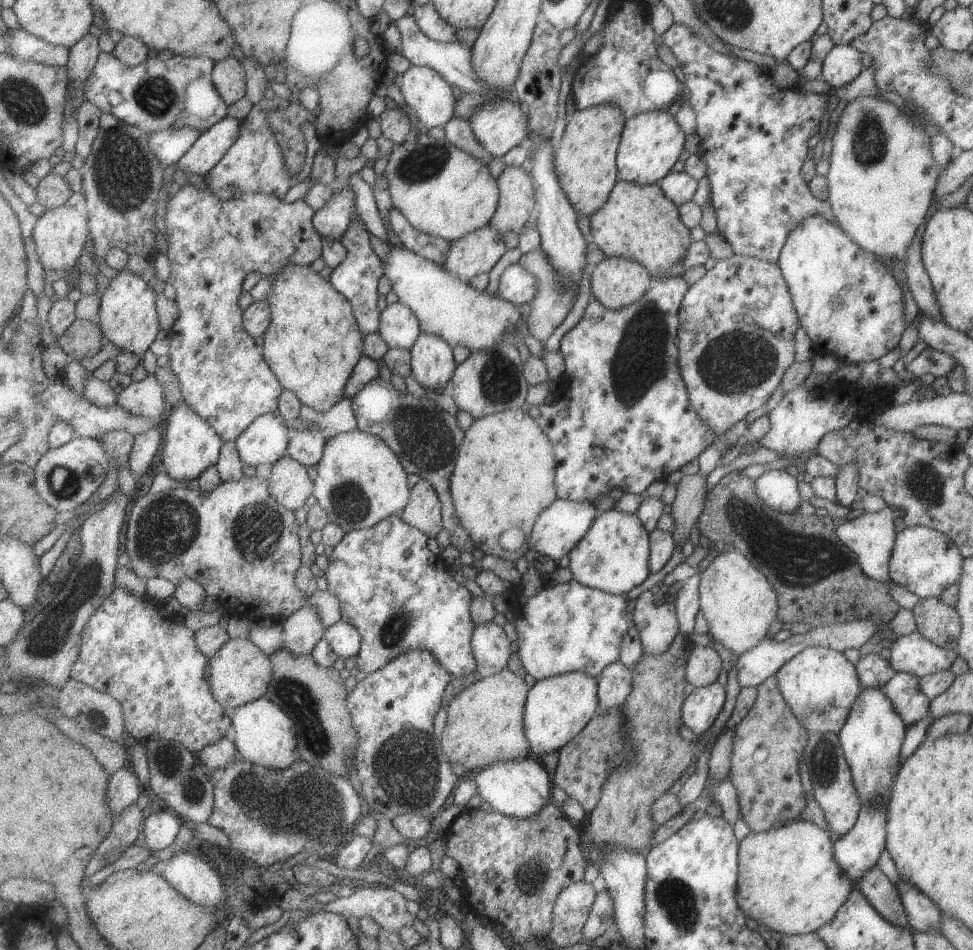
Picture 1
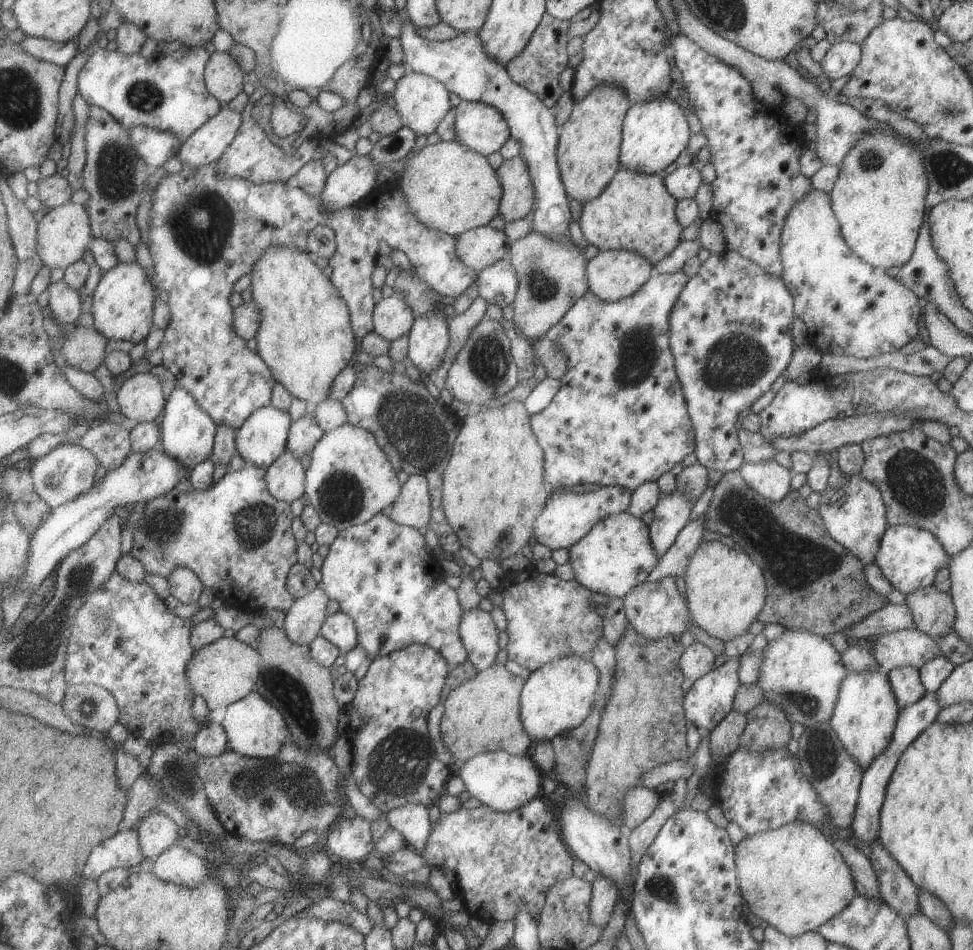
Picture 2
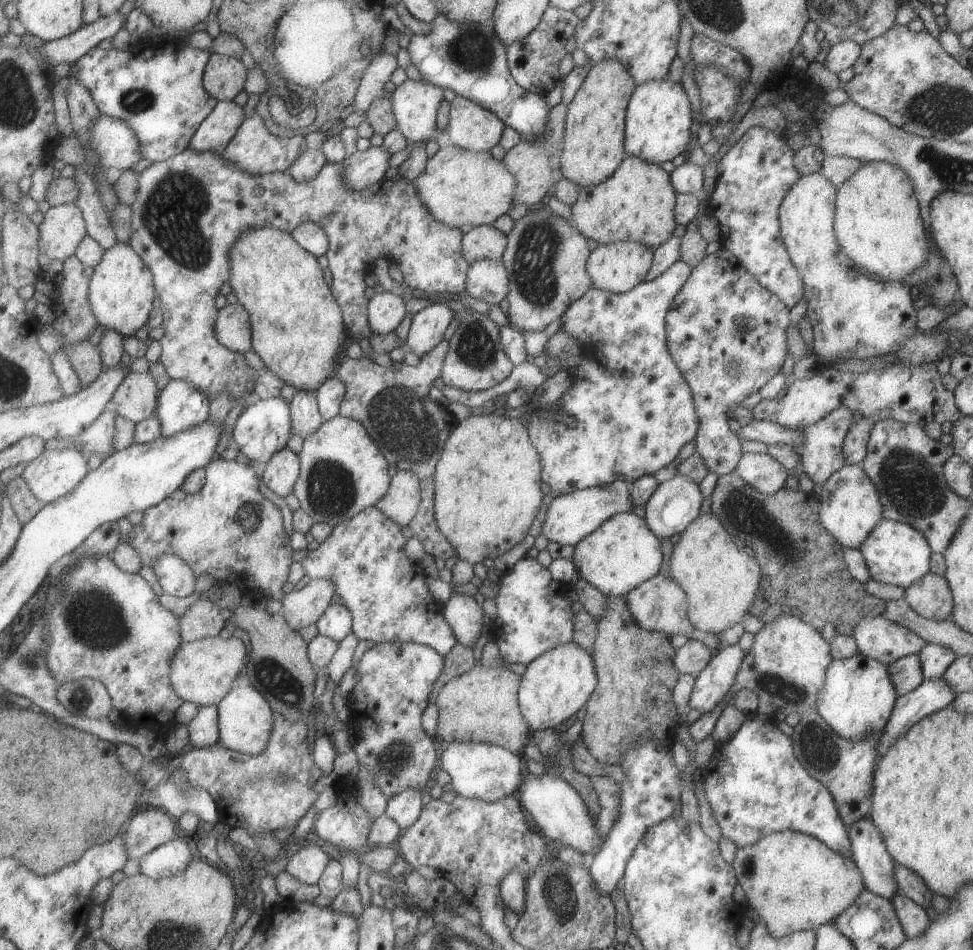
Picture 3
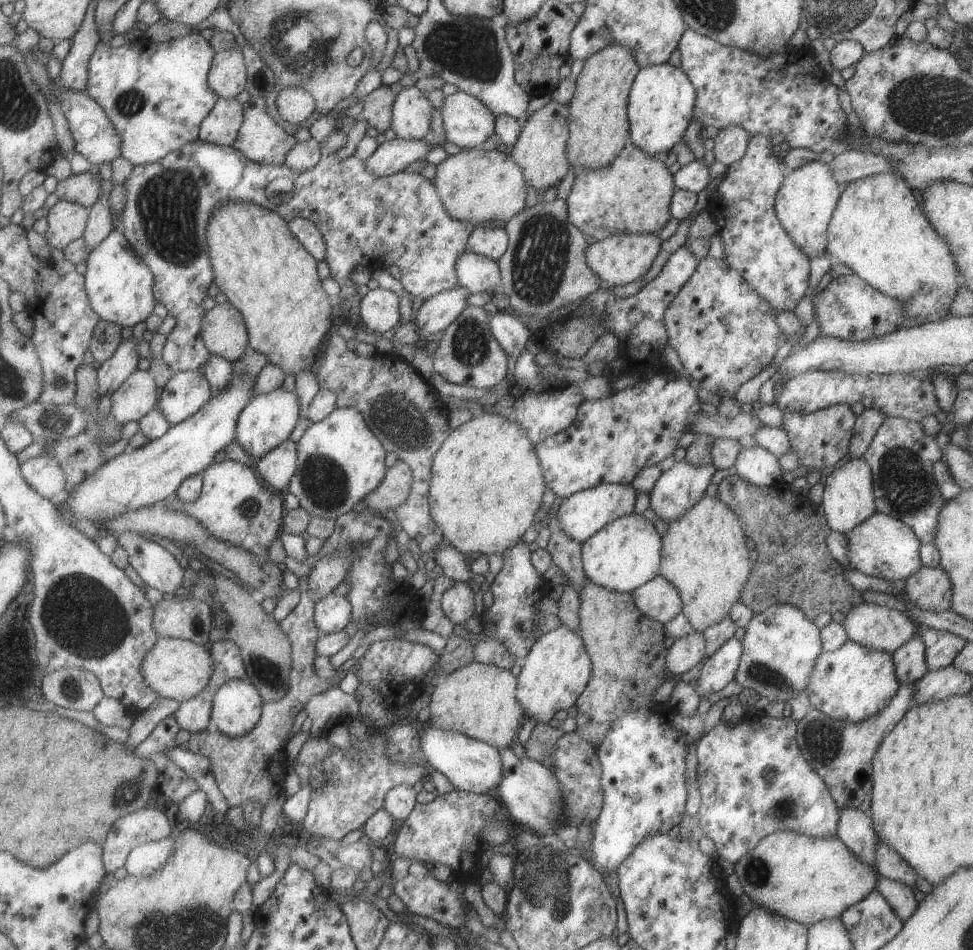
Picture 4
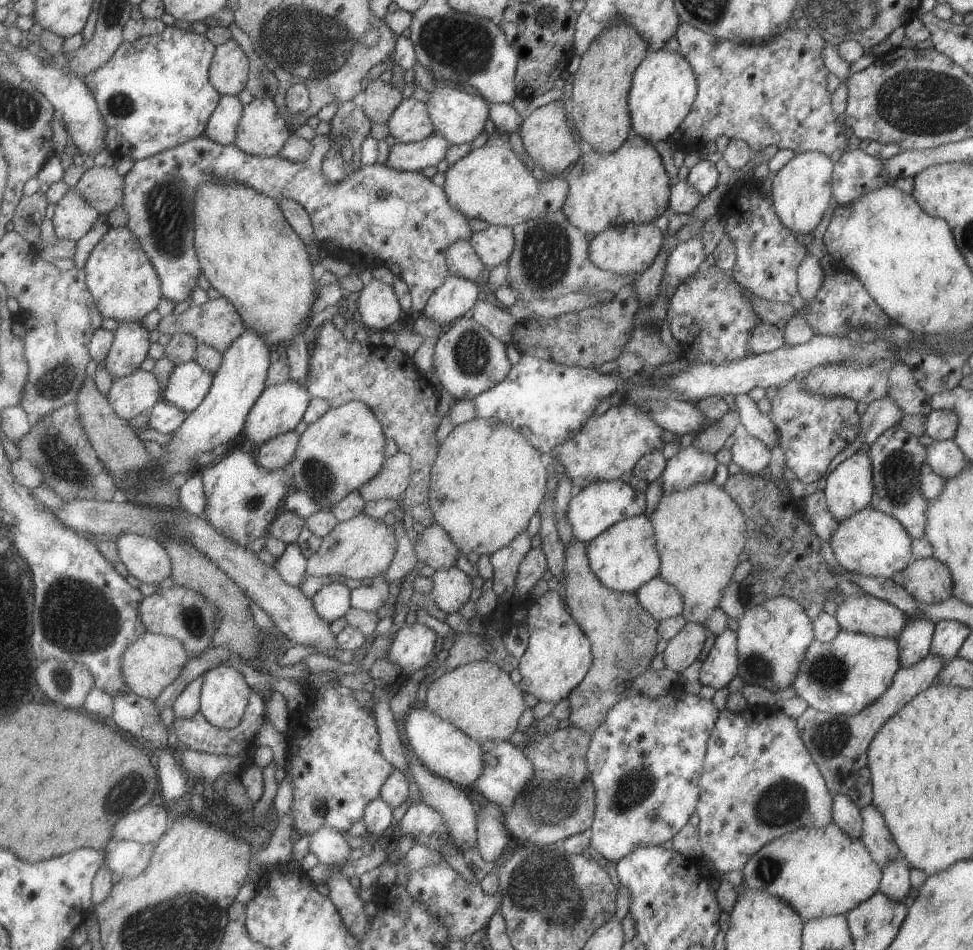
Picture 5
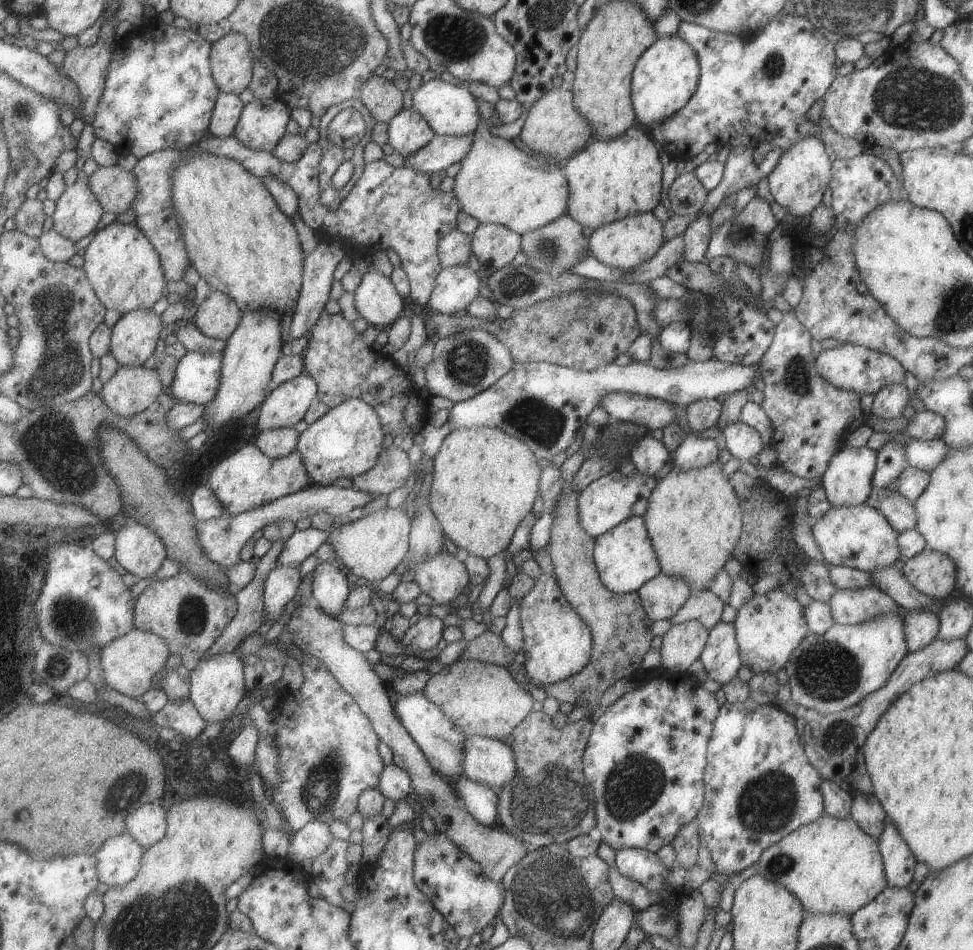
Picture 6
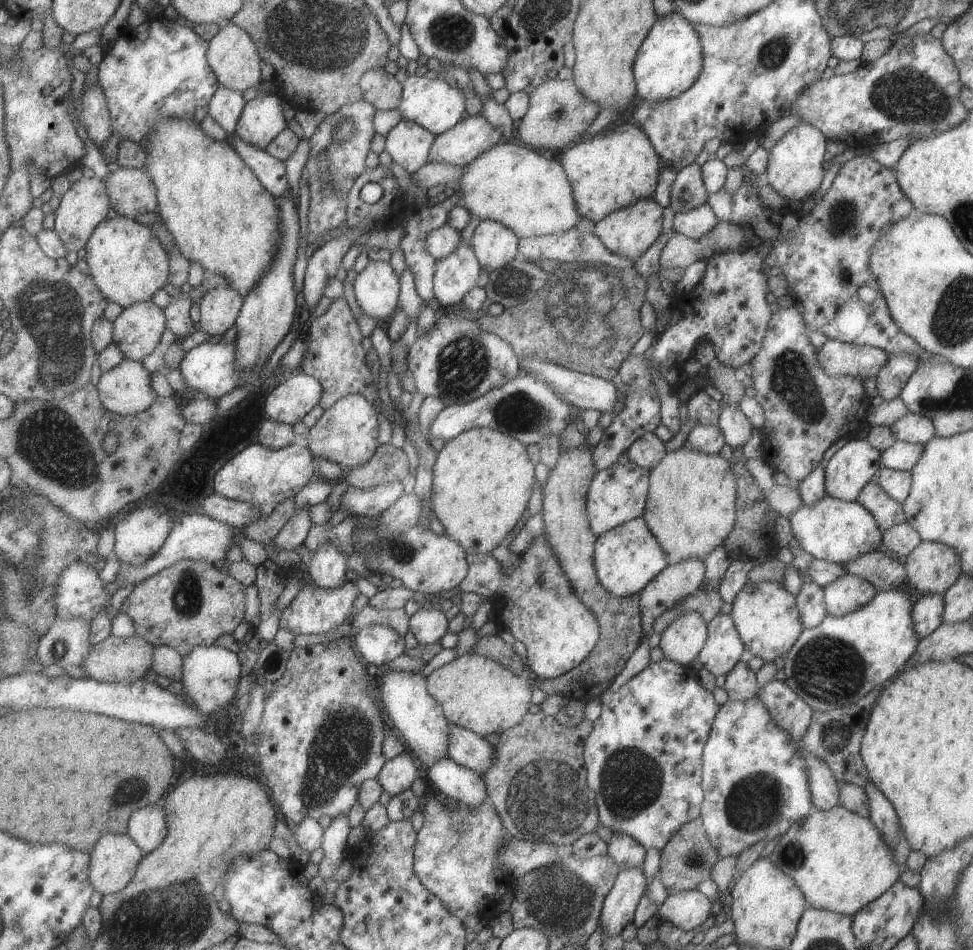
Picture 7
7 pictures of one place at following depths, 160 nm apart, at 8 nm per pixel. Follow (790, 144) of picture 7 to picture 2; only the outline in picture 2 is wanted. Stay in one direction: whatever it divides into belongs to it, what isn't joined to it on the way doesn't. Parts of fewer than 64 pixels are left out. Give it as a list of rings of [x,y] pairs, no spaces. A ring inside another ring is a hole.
[[[812,188],[794,203],[780,232],[780,259],[780,279],[792,296],[794,316],[805,324],[808,341],[821,354],[845,355],[865,360],[898,351],[917,336],[919,299],[911,289],[885,274],[881,267],[871,266],[851,252],[831,210],[828,194]]]

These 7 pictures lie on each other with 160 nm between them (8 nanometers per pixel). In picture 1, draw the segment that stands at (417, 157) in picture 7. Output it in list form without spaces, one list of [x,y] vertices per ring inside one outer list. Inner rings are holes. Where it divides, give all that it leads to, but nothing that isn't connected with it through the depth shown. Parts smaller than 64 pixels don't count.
[[[412,65],[401,76],[400,90],[410,111],[417,113],[418,120],[427,129],[433,126],[441,126],[454,116],[455,100],[453,99],[452,85],[448,83],[432,68]]]

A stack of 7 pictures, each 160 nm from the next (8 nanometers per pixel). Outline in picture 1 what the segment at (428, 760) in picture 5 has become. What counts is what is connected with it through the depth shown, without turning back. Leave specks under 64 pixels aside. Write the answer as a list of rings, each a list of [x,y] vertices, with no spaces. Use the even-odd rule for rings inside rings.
[[[530,755],[525,759],[491,763],[485,769],[473,772],[469,777],[476,783],[479,796],[490,804],[493,811],[510,817],[529,818],[553,801],[552,777],[549,776],[540,759]]]

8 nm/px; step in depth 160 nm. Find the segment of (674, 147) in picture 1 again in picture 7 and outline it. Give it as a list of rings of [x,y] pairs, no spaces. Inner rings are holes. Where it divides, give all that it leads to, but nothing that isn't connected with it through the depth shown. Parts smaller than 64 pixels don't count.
[[[673,12],[657,18],[641,41],[632,64],[636,96],[641,101],[664,101],[685,92],[697,80],[702,67],[702,48],[693,25]]]

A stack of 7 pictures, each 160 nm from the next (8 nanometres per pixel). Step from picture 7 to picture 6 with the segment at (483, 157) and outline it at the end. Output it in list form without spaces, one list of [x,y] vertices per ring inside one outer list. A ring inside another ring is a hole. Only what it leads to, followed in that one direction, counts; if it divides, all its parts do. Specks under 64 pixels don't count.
[[[482,119],[473,132],[473,136],[472,146],[460,160],[460,168],[453,178],[454,185],[451,192],[456,196],[461,211],[476,218],[479,223],[501,225],[518,235],[543,226],[567,212],[570,190],[561,165],[551,160],[543,162],[533,160],[529,154],[518,150],[510,140],[491,135],[489,125]]]

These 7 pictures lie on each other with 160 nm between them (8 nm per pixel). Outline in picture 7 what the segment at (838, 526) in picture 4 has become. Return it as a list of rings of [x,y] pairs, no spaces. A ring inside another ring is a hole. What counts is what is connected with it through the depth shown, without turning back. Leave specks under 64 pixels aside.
[[[848,438],[824,468],[824,491],[828,497],[855,501],[864,484],[880,469],[880,452],[866,439]]]

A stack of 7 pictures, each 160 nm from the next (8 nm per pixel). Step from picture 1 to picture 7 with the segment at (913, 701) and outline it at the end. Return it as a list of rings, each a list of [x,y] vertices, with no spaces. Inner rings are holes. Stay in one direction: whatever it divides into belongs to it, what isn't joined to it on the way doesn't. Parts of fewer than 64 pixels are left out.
[[[923,593],[911,607],[911,622],[916,637],[925,638],[941,623],[944,604],[942,595]]]

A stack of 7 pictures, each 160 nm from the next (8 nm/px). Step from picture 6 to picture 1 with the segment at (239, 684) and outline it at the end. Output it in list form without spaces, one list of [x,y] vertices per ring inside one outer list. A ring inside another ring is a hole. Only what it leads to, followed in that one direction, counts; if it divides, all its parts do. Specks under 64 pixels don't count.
[[[261,697],[259,700],[240,706],[231,716],[240,757],[256,765],[277,770],[287,770],[300,759],[296,721],[269,697]]]

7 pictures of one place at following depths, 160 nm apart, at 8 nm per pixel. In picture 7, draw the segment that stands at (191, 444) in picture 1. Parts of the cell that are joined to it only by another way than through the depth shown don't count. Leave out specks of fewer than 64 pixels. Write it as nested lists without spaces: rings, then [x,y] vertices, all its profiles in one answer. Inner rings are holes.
[[[223,339],[216,343],[201,343],[199,346],[196,346],[194,349],[191,349],[189,352],[186,352],[185,358],[183,362],[180,364],[180,372],[183,376],[183,380],[185,385],[187,386],[188,390],[187,393],[189,397],[193,397],[190,395],[190,391],[197,392],[199,394],[205,394],[207,397],[213,397],[216,399],[220,399],[222,396],[229,394],[235,388],[238,388],[240,384],[242,384],[242,376],[244,373],[240,372],[240,369],[237,368],[236,365],[236,354],[237,354],[237,347],[235,343],[225,343]]]

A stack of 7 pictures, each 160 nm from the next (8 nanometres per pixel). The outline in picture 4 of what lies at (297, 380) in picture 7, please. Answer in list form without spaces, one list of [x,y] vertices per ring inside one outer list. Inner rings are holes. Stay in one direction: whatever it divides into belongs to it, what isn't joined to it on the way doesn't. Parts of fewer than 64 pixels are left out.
[[[285,387],[257,395],[250,400],[248,406],[240,414],[237,442],[248,455],[256,460],[262,459],[274,448],[291,438],[301,416],[300,398],[295,392],[287,392]]]

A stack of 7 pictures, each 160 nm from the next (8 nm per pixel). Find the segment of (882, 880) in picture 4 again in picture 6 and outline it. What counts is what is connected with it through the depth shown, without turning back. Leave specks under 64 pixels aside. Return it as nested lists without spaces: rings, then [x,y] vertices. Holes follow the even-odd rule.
[[[888,818],[876,845],[882,858],[886,886],[907,887],[912,880],[916,860]]]

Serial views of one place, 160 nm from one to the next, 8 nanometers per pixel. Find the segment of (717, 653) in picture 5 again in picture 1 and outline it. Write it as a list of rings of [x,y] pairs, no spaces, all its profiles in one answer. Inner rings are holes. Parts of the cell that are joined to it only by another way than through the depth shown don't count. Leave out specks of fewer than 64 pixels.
[[[717,681],[695,687],[682,702],[682,722],[696,737],[703,736],[712,727],[725,701],[726,690]]]

